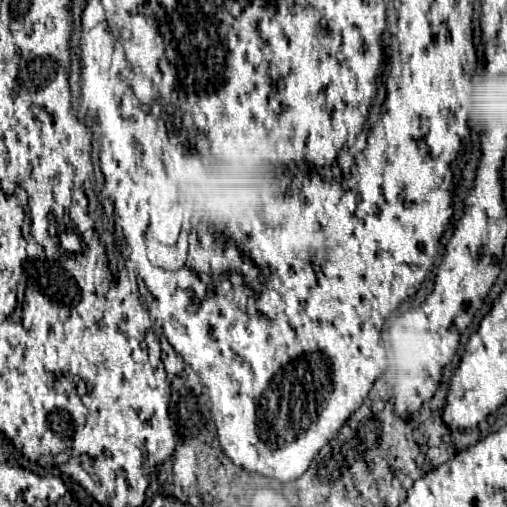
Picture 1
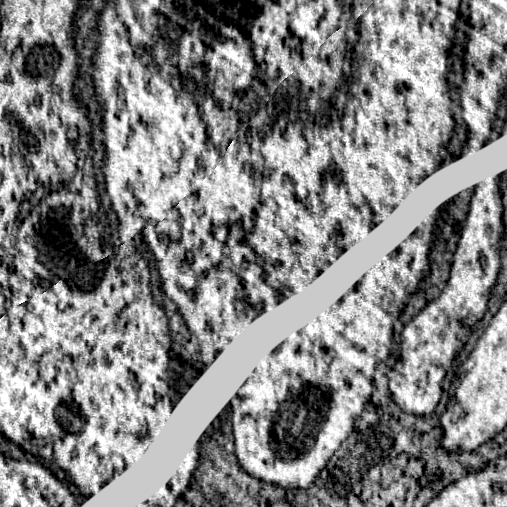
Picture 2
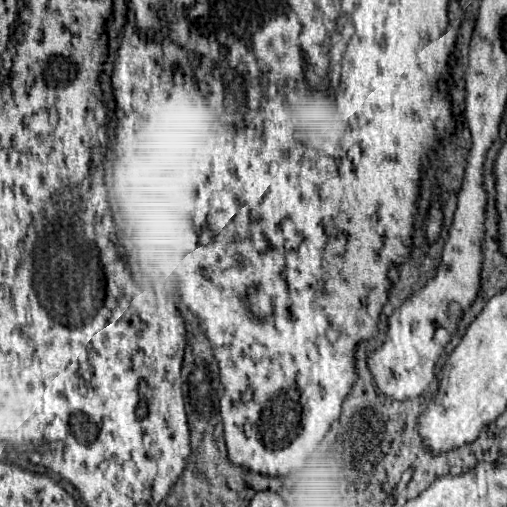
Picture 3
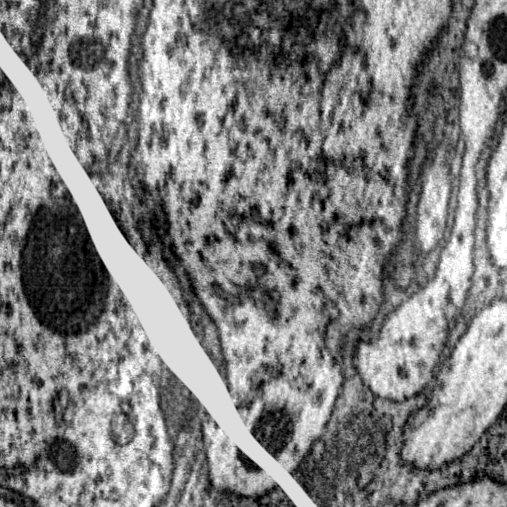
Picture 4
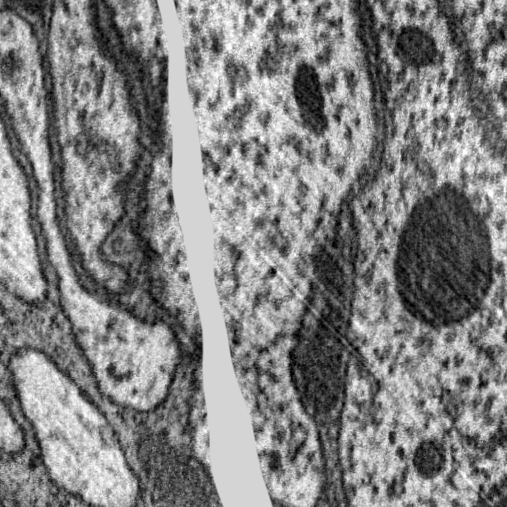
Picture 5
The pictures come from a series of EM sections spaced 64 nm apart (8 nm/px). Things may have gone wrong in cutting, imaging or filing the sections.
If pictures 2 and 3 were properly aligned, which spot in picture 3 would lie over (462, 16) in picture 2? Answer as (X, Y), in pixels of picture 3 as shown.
(474, 26)

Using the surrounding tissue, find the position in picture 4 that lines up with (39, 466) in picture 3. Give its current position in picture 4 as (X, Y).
(14, 487)

